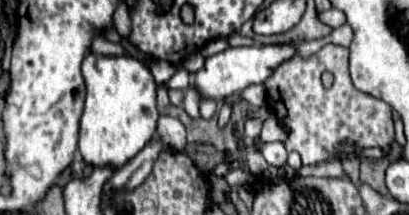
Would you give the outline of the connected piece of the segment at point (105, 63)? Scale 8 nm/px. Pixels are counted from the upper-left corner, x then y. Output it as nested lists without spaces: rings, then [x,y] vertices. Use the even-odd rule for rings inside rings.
[[[89,52],[83,60],[83,78],[87,86],[85,110],[79,128],[79,152],[93,166],[121,168],[127,164],[155,134],[155,80],[145,64],[131,56],[101,56]]]

